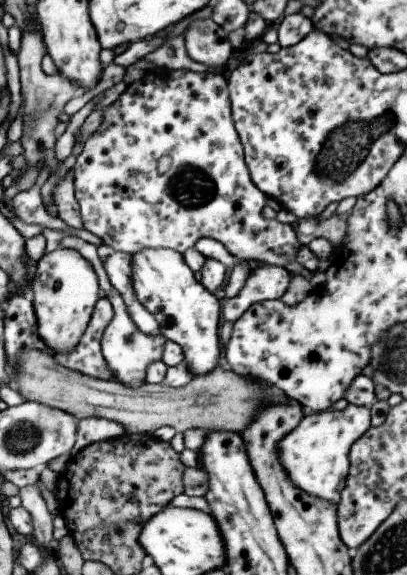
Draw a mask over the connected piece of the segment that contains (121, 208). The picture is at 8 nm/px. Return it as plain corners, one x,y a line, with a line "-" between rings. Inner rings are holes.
152,69
147,71
140,80
128,84
118,99
106,106
102,122
97,131
86,141
83,151
76,158
73,168
75,198
77,199
84,229
100,237
103,243
115,249
132,255
146,248
170,248
183,254
188,248
193,248
200,238
212,238
219,241
238,261
260,261
264,264
285,268
296,259
300,243
295,229
291,224
283,224
276,219
269,220
263,216
265,195
251,180
238,132
231,114
231,103
227,79
219,71
193,72
192,70
-
168,155
172,164
165,173
158,172
158,159

